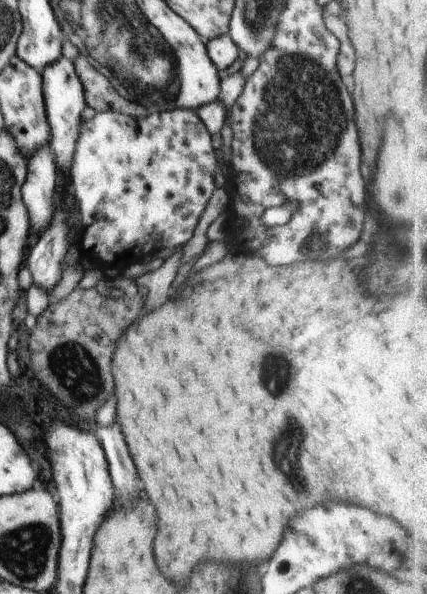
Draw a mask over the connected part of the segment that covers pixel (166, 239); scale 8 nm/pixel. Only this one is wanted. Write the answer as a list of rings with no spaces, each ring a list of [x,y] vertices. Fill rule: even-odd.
[[[175,107],[175,108],[174,108],[174,111],[168,111],[168,110],[167,110],[167,111],[163,111],[163,112],[160,112],[160,113],[153,113],[153,114],[152,114],[152,115],[148,115],[148,116],[146,116],[146,117],[143,117],[143,118],[141,118],[141,119],[140,119],[140,120],[139,120],[139,119],[134,119],[134,117],[130,117],[130,116],[129,116],[129,115],[126,115],[126,114],[123,114],[123,113],[118,113],[118,112],[115,112],[115,111],[112,111],[112,110],[108,110],[108,111],[105,111],[105,112],[98,112],[98,113],[96,113],[96,115],[95,115],[95,117],[94,117],[94,118],[93,118],[93,119],[90,119],[90,120],[89,120],[89,121],[83,121],[83,122],[82,122],[82,123],[81,123],[81,128],[80,128],[80,129],[79,129],[79,138],[78,138],[78,139],[77,139],[77,142],[76,142],[76,147],[75,147],[75,152],[74,152],[74,156],[73,156],[73,164],[72,164],[72,167],[71,167],[71,175],[70,175],[70,181],[71,181],[71,183],[72,183],[72,194],[73,194],[73,195],[74,195],[74,197],[75,197],[75,199],[76,199],[76,200],[77,200],[77,201],[78,201],[78,203],[79,203],[79,207],[80,207],[80,212],[79,212],[79,213],[80,213],[80,215],[81,215],[81,217],[80,217],[80,220],[81,220],[81,224],[82,224],[82,233],[81,233],[81,238],[82,238],[82,245],[83,245],[83,248],[84,248],[84,250],[85,250],[85,255],[87,255],[87,256],[88,256],[88,257],[89,257],[89,258],[90,258],[90,259],[91,259],[91,260],[92,260],[92,261],[93,261],[93,262],[94,262],[94,263],[95,263],[95,264],[98,264],[98,265],[99,265],[99,268],[98,268],[98,270],[101,270],[101,271],[102,271],[102,272],[105,272],[105,271],[106,271],[106,270],[107,270],[107,269],[111,269],[111,268],[112,268],[112,269],[113,269],[113,268],[116,268],[116,269],[118,269],[118,270],[119,270],[119,272],[120,272],[120,273],[121,273],[121,275],[123,275],[123,276],[126,276],[126,278],[131,278],[131,277],[134,277],[134,276],[137,276],[137,275],[142,275],[142,274],[144,274],[144,273],[146,273],[146,272],[148,272],[148,265],[149,265],[149,263],[150,263],[150,262],[151,262],[151,261],[152,261],[152,260],[153,260],[153,259],[158,259],[158,258],[157,258],[157,257],[156,257],[156,258],[153,258],[153,255],[155,255],[155,254],[156,254],[156,253],[157,253],[157,252],[158,252],[158,251],[160,251],[160,250],[162,250],[162,249],[164,249],[164,248],[169,248],[169,249],[175,249],[175,248],[176,248],[176,247],[178,247],[178,246],[180,246],[180,245],[184,245],[184,244],[186,244],[186,243],[187,243],[187,241],[190,241],[190,238],[191,238],[191,237],[192,237],[192,235],[193,235],[193,233],[194,233],[194,229],[196,229],[196,225],[198,225],[198,220],[199,220],[199,219],[200,219],[200,216],[201,216],[201,215],[202,215],[202,212],[203,212],[203,211],[204,211],[204,208],[205,208],[205,207],[206,207],[206,205],[207,205],[207,203],[208,203],[208,201],[209,201],[209,199],[210,199],[210,197],[212,197],[212,191],[214,191],[214,189],[215,189],[215,187],[216,187],[216,185],[215,185],[215,175],[216,175],[216,171],[217,171],[217,166],[218,166],[218,165],[219,165],[219,161],[218,161],[218,160],[217,160],[217,155],[216,155],[216,154],[215,154],[215,151],[214,151],[214,148],[213,148],[213,147],[212,147],[212,142],[211,142],[211,133],[210,133],[210,132],[209,132],[209,131],[208,131],[208,128],[207,128],[207,127],[206,127],[206,126],[205,126],[205,125],[204,125],[204,122],[203,122],[203,121],[202,121],[202,120],[201,120],[201,119],[200,119],[200,116],[199,116],[199,115],[198,115],[198,113],[197,113],[197,110],[191,110],[191,109],[190,109],[190,108],[188,108],[188,109],[186,109],[186,108],[176,108],[176,107]],[[97,244],[98,244],[98,245],[99,245],[99,244],[106,244],[106,246],[107,246],[107,248],[108,248],[108,250],[109,250],[109,251],[110,251],[110,252],[112,252],[112,253],[113,253],[113,254],[115,254],[115,255],[114,255],[114,256],[116,256],[116,258],[115,258],[115,259],[105,259],[105,258],[100,258],[100,257],[98,257],[98,255],[97,255]]]

